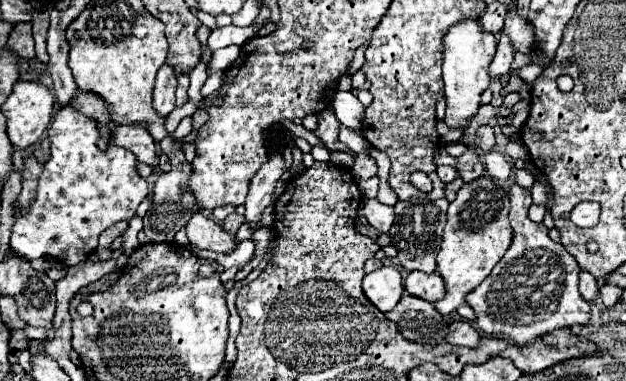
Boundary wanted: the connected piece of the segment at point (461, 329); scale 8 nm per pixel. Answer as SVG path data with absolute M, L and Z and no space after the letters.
M453 321L449 325L449 333L447 333L445 341L451 345L459 345L459 347L475 347L481 341L481 335L477 333L477 329L471 323Z

